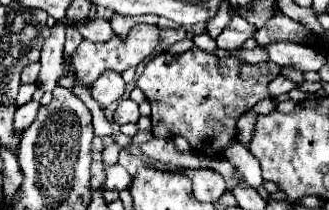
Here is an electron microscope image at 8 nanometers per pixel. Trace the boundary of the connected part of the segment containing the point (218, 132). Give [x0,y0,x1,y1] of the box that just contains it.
[137,47,279,155]

